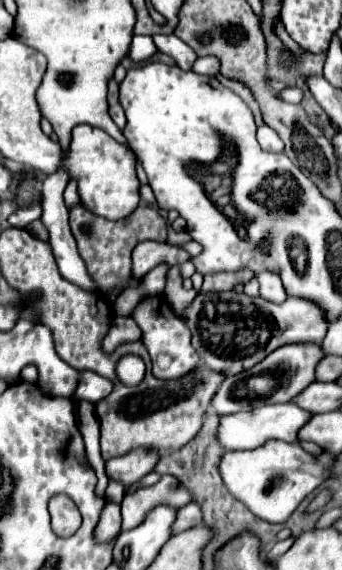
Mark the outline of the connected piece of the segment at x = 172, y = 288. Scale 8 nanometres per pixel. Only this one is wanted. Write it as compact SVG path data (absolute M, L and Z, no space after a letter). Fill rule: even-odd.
M172 266L169 268L169 278L167 278L163 297L167 298L167 302L173 306L173 310L177 314L181 314L181 310L195 298L195 290L185 290L181 286L181 276L179 276L179 268Z

